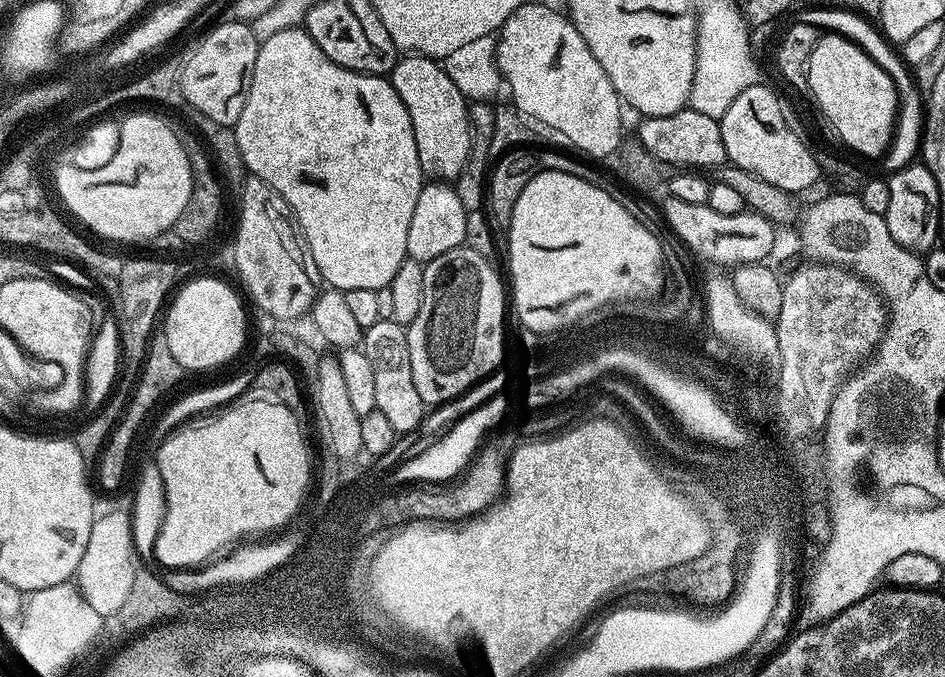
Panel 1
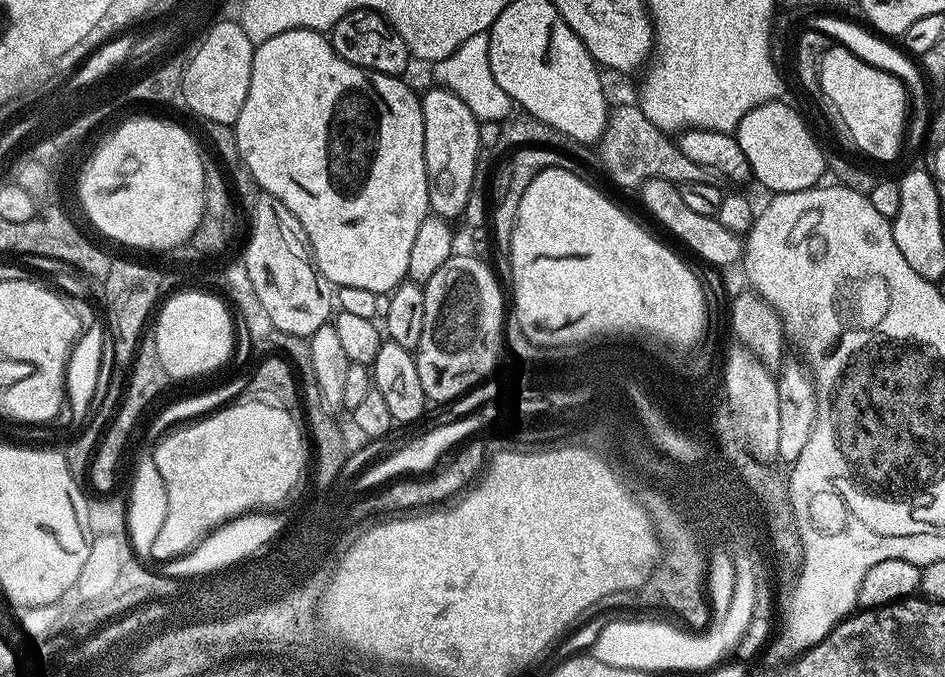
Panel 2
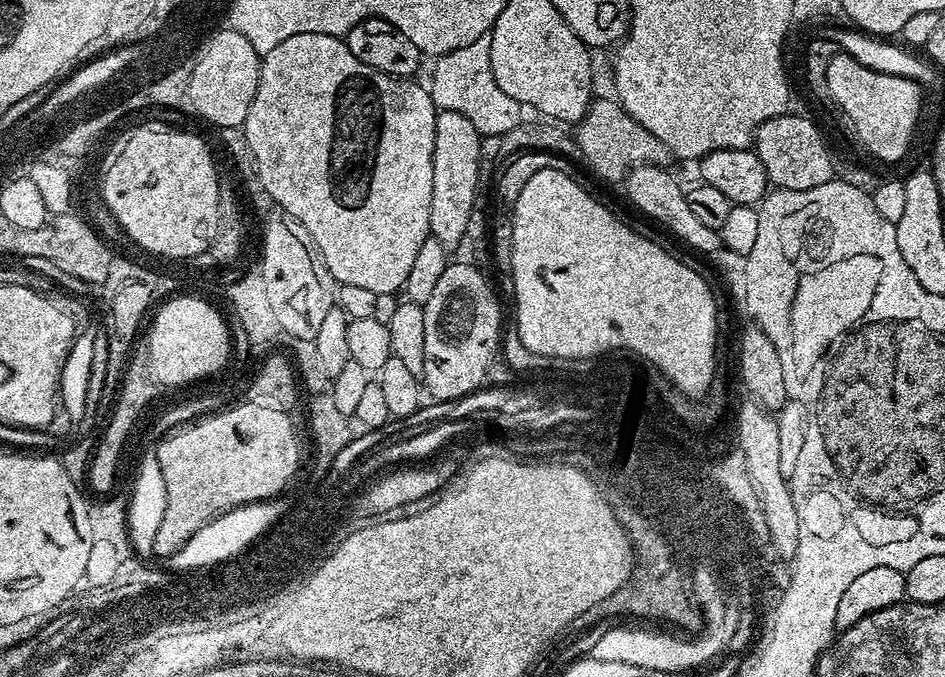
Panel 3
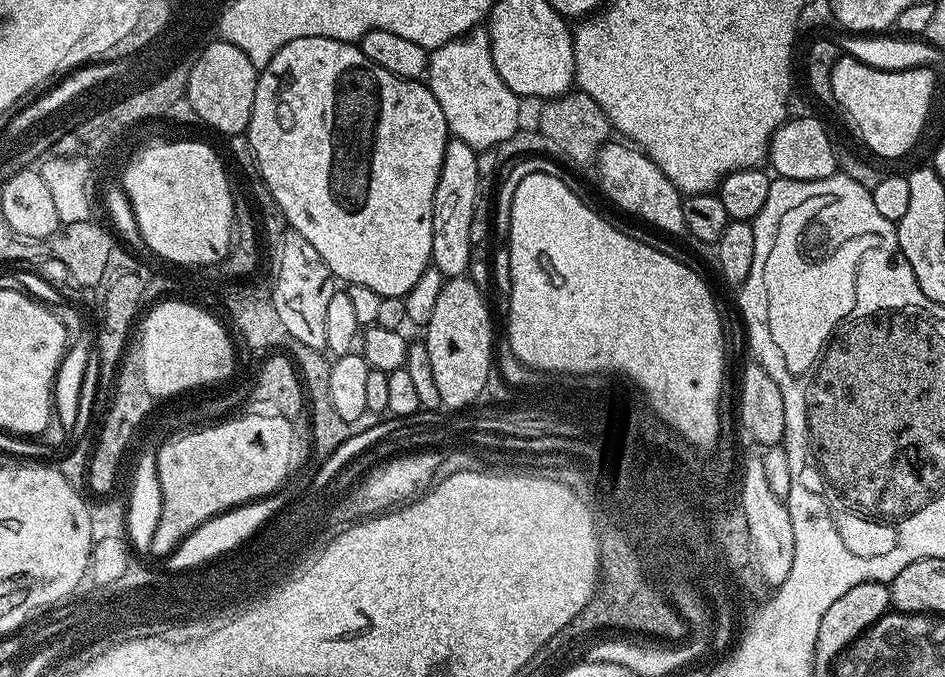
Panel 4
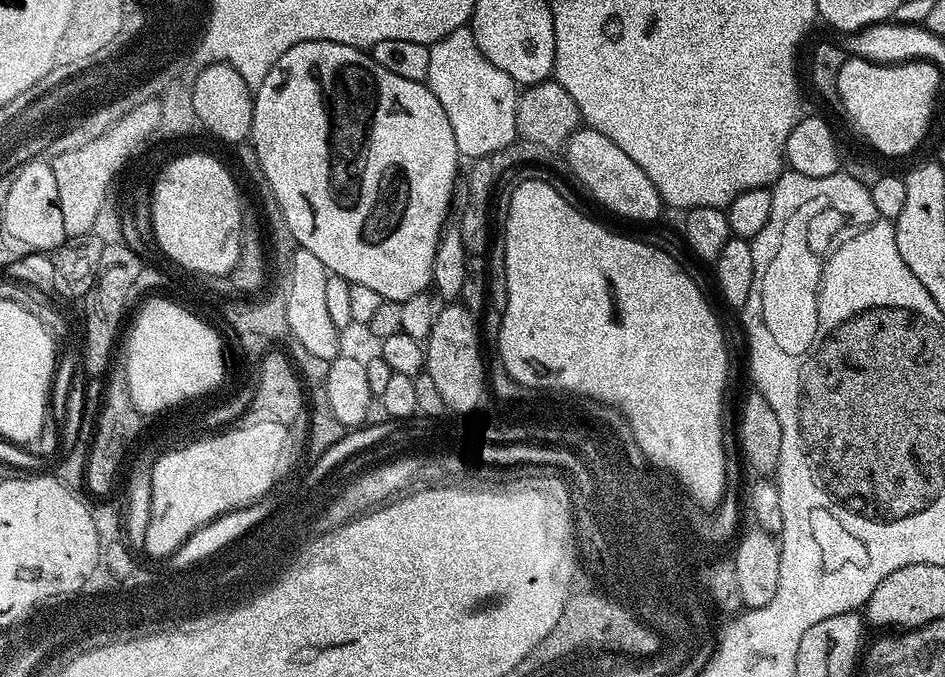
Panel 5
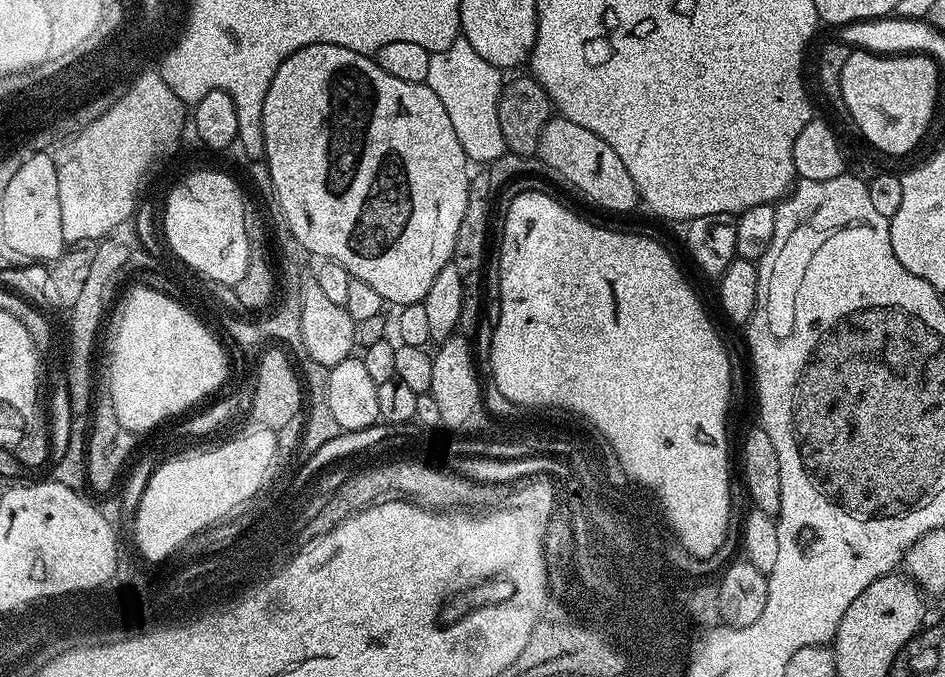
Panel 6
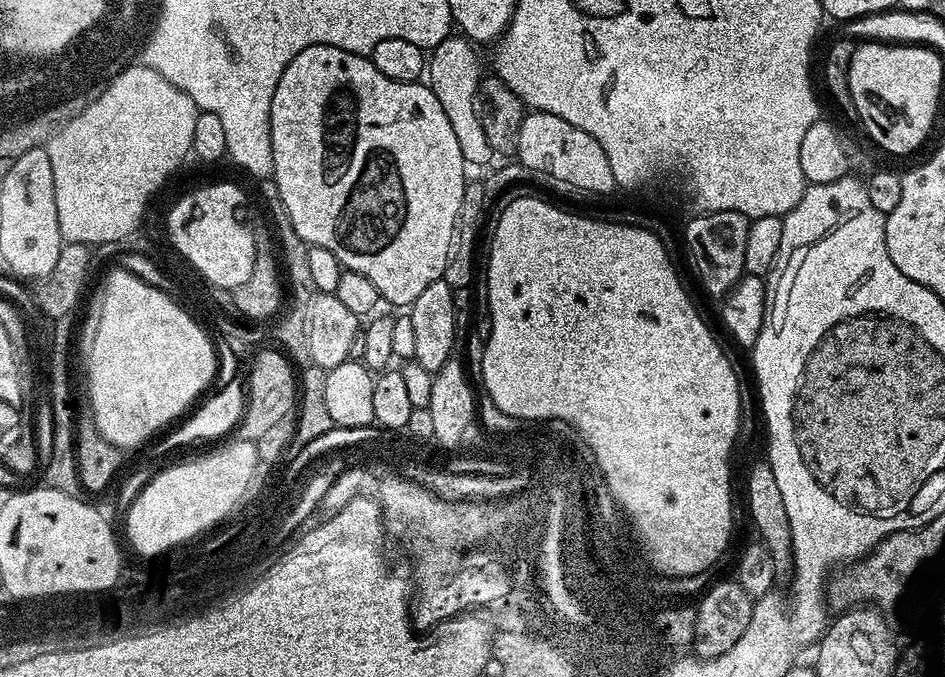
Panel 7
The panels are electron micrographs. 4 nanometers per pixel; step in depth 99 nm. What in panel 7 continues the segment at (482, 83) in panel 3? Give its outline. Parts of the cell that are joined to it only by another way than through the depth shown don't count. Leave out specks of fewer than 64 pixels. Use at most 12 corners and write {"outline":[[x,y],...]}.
{"outline":[[473,41],[431,49],[426,83],[442,102],[469,165],[492,160],[476,113],[482,92]]}

